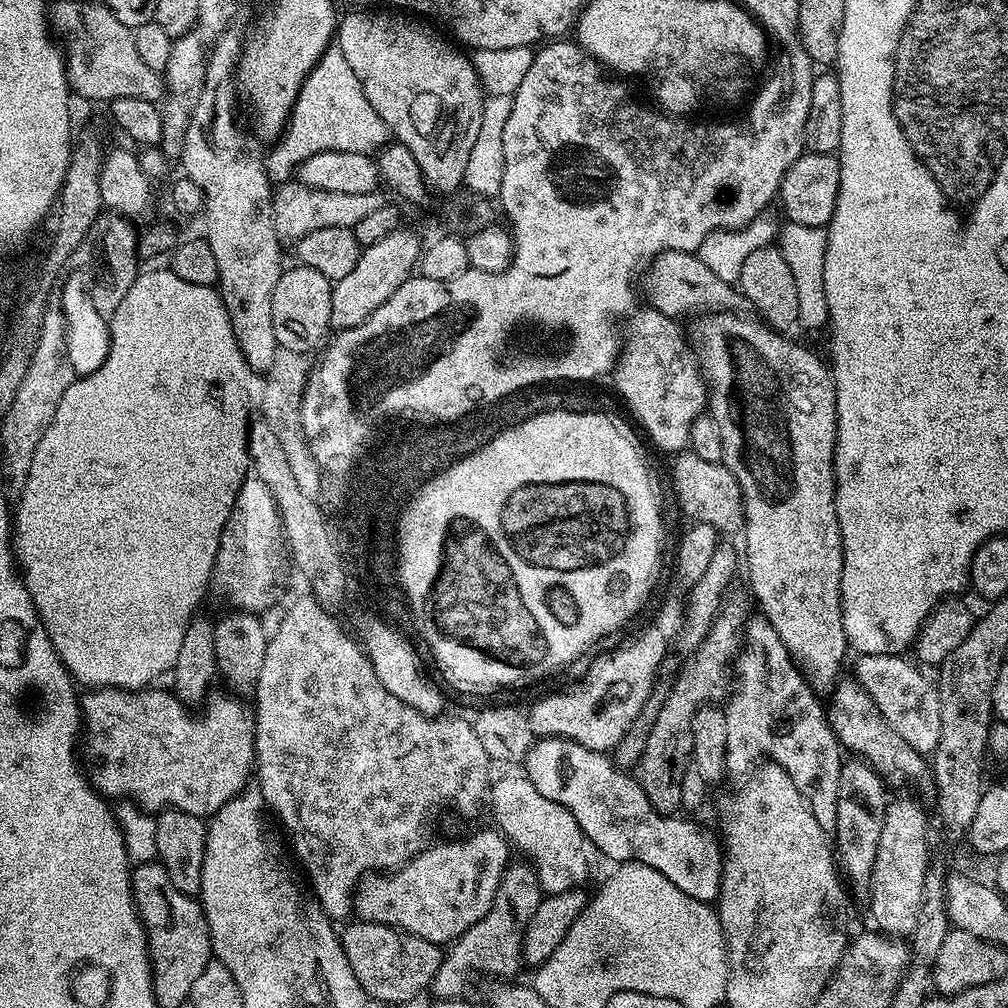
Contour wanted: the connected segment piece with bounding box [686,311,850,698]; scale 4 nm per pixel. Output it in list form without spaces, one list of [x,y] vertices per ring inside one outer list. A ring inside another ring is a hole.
[[[739,311],[734,312],[705,312],[697,315],[692,325],[687,325],[686,335],[688,343],[692,345],[692,351],[696,353],[696,359],[700,362],[700,372],[704,375],[704,384],[708,387],[708,402],[706,405],[707,415],[711,416],[712,423],[718,426],[718,435],[722,438],[722,462],[730,470],[730,474],[734,474],[734,478],[738,482],[738,486],[742,490],[742,498],[744,499],[744,527],[742,529],[742,537],[744,536],[744,552],[742,548],[742,560],[748,563],[748,584],[752,587],[752,592],[756,595],[756,600],[760,603],[759,611],[770,622],[770,626],[774,626],[774,630],[778,630],[778,638],[782,638],[782,642],[786,646],[786,650],[795,660],[797,668],[804,673],[804,679],[808,685],[812,687],[812,691],[817,697],[824,698],[831,693],[841,679],[840,667],[844,664],[844,655],[850,652],[850,645],[846,638],[846,630],[842,626],[842,602],[840,601],[840,575],[842,574],[842,566],[844,565],[844,547],[842,546],[842,538],[840,537],[840,523],[838,522],[838,514],[836,513],[836,475],[834,474],[834,466],[832,459],[834,458],[834,450],[836,449],[836,383],[832,381],[832,374],[827,363],[824,364],[811,352],[808,348],[803,348],[800,344],[791,344],[787,335],[774,331],[767,324],[759,319],[753,318],[751,315],[740,316]]]

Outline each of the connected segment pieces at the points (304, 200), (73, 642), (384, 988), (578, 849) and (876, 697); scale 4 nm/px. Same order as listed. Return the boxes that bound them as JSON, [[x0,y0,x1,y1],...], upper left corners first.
[[272,182,385,242],[14,270,265,690],[339,919,444,1004],[490,775,590,896],[854,654,942,754]]

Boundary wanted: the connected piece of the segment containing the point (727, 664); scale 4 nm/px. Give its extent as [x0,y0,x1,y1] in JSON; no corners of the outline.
[638,596,749,816]

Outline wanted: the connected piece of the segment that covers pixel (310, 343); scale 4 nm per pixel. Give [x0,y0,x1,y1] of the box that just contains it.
[272,263,333,353]

